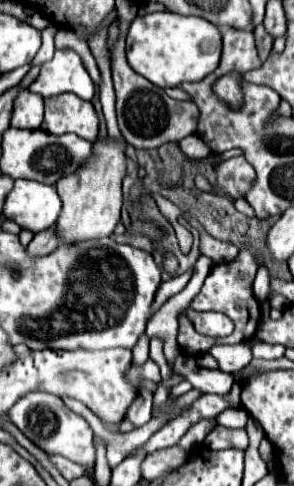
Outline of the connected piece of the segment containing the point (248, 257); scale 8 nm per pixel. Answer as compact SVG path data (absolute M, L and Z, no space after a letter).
M242 249L238 253L236 263L220 263L220 265L212 267L212 271L208 273L208 277L206 277L206 281L202 285L202 291L190 303L190 307L196 311L223 312L230 317L234 321L236 329L234 329L234 333L230 337L224 337L224 339L236 339L234 343L238 343L240 339L250 341L254 337L258 321L260 321L260 305L258 305L258 301L256 301L256 297L252 293L252 281L254 281L256 269L258 269L258 263L252 257L252 253Z

